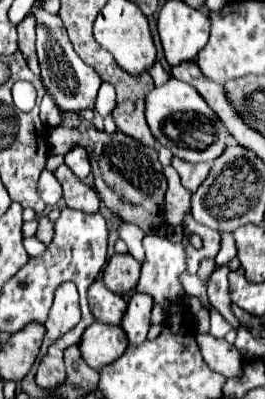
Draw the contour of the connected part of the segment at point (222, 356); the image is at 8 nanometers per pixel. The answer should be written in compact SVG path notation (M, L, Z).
M199 334L197 342L201 346L201 354L205 362L225 378L241 378L245 360L237 352L235 346L227 344L225 340L217 340L211 334Z

